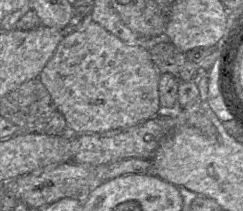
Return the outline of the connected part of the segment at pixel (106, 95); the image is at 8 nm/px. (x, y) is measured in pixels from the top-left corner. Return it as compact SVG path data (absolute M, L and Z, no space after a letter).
M92 21L83 30L63 36L54 55L37 79L50 94L56 110L65 118L68 134L80 135L131 127L159 115L161 113L158 92L160 75L149 51L124 43Z

